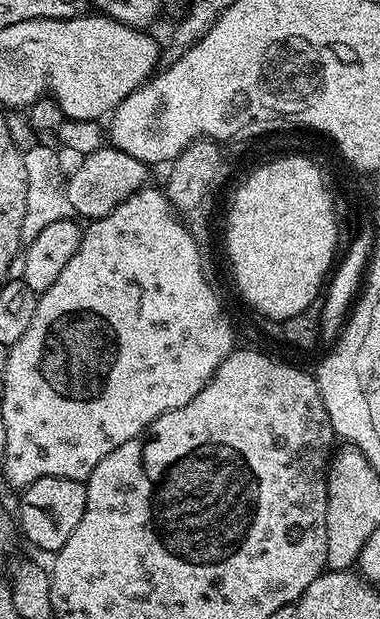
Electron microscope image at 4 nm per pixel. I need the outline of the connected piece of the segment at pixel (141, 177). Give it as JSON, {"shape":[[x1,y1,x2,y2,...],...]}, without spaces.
{"shape":[[104,145,98,151,86,154,80,161,82,163,73,172,68,172,64,191,74,205,76,214,85,221,102,219,111,213,111,209,118,207,127,197,150,182,150,164,139,161,112,145]]}

